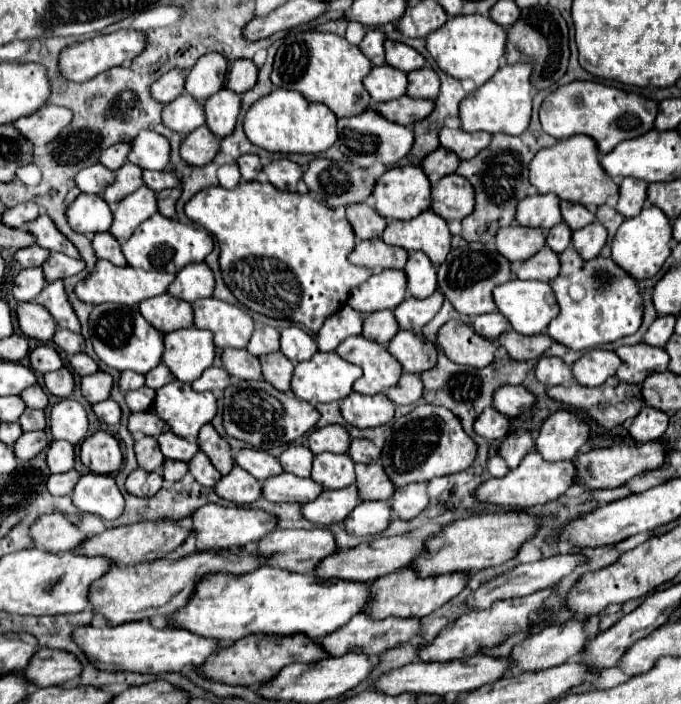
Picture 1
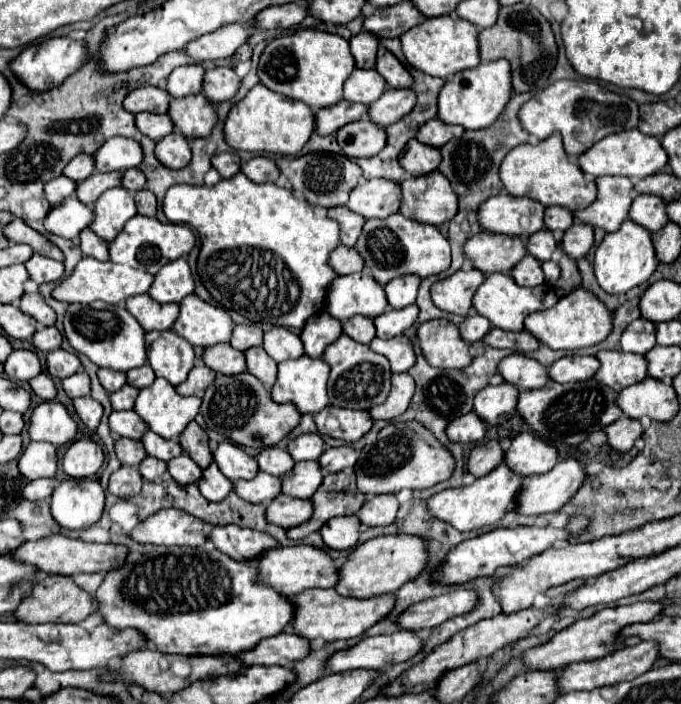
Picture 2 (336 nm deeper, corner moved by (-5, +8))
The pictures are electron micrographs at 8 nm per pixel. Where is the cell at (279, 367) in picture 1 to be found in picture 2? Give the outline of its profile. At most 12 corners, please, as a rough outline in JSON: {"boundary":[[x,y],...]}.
{"boundary":[[262,347],[246,351],[246,365],[268,389],[278,363]]}

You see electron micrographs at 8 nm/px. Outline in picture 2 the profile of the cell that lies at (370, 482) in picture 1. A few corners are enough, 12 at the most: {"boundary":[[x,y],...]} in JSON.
{"boundary":[[354,471],[326,473],[310,521],[288,529],[304,539],[332,517],[356,515],[366,495]]}

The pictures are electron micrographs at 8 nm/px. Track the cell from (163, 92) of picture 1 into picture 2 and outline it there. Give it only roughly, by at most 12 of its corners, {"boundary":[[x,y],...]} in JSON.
{"boundary":[[140,87],[128,93],[124,107],[132,113],[166,113],[166,89]]}

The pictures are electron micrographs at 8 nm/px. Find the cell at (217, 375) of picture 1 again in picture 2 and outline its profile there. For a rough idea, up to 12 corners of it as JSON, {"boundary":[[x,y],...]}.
{"boundary":[[196,365],[188,379],[176,389],[180,395],[202,393],[216,373]]}

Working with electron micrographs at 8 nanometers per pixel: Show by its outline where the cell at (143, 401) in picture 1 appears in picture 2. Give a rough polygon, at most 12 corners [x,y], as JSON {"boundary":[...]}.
{"boundary":[[124,385],[110,395],[112,407],[132,409],[138,389]]}

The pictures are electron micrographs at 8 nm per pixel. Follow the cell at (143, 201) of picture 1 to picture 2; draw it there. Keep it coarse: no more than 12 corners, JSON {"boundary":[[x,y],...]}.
{"boundary":[[108,189],[94,205],[90,229],[106,241],[138,213],[134,195]]}

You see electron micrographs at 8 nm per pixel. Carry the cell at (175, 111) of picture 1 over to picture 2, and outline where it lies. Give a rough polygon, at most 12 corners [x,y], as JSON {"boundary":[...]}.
{"boundary":[[166,113],[136,115],[136,127],[144,135],[160,141],[174,131]]}

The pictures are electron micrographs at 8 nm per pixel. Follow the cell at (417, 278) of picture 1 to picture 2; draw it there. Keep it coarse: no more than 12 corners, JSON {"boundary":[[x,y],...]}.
{"boundary":[[420,277],[392,279],[384,289],[394,309],[416,301]]}

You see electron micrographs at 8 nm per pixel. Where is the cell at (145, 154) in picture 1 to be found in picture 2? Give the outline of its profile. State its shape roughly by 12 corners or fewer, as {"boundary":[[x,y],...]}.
{"boundary":[[112,137],[96,153],[96,169],[126,171],[144,161],[142,145]]}

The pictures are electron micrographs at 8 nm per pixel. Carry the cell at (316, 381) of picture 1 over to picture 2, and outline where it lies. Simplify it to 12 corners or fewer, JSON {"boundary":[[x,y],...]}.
{"boundary":[[318,357],[278,363],[276,403],[300,413],[328,405],[330,365]]}

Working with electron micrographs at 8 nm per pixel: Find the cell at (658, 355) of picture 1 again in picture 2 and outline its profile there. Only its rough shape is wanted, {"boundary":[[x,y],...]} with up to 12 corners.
{"boundary":[[600,351],[596,379],[622,391],[648,375],[644,355]]}

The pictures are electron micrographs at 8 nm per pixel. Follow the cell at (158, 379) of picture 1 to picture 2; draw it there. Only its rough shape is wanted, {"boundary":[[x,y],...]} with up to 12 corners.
{"boundary":[[150,365],[128,371],[128,383],[144,389],[152,385]]}

